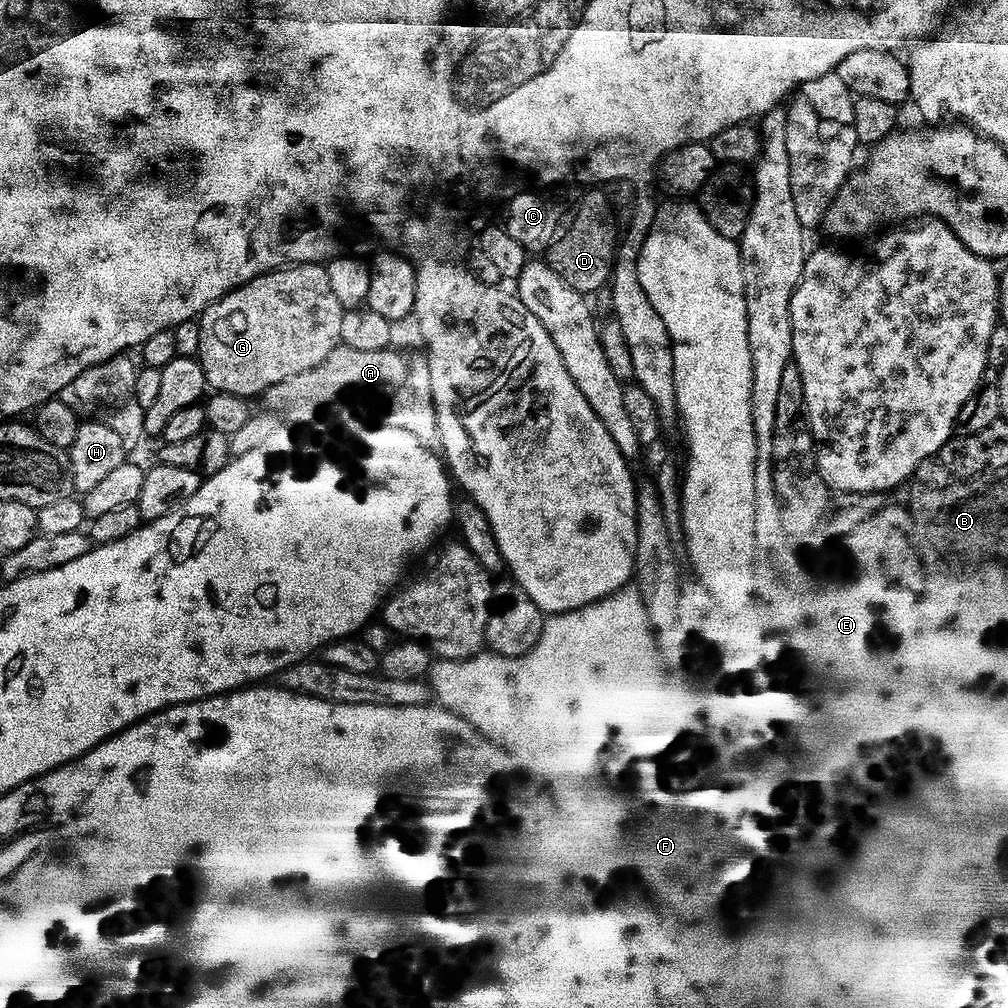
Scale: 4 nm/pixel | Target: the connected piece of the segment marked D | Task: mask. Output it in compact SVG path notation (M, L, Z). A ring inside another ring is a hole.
M588 192L581 200L579 197L566 227L548 245L546 259L549 266L558 270L558 275L564 281L574 286L574 290L595 294L612 279L617 243L618 227L611 198L604 192Z

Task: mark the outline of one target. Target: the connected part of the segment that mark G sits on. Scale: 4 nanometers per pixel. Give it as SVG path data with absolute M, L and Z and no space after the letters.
M320 262L276 268L238 286L221 300L214 301L198 317L198 359L206 374L208 388L245 398L259 397L270 386L274 386L274 382L283 382L286 378L294 378L294 374L302 374L302 370L310 370L310 366L318 366L318 362L322 362L322 358L326 358L326 354L330 354L330 350L341 343L341 323L345 311L332 293L324 264Z

